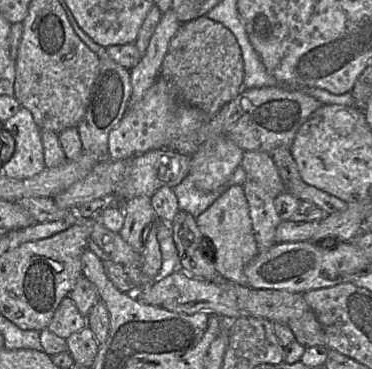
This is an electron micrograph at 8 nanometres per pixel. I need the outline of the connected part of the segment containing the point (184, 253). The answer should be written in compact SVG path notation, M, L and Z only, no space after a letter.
M179 210L170 223L172 238L179 257L180 270L213 281L218 272L214 265L214 248L191 214Z

